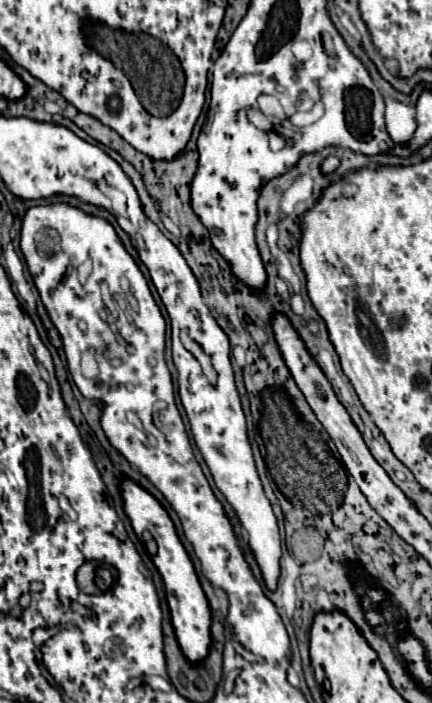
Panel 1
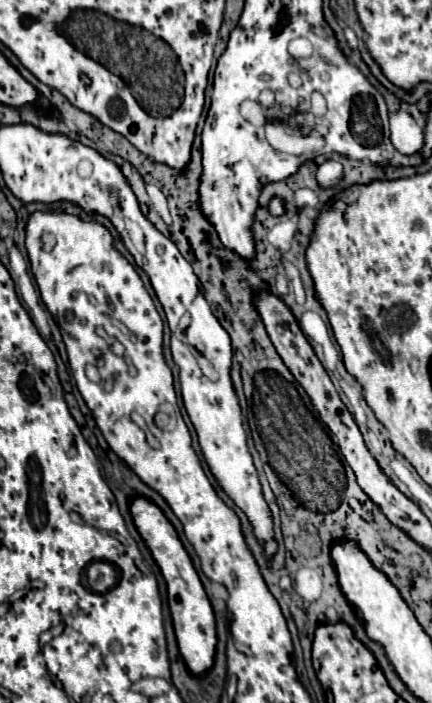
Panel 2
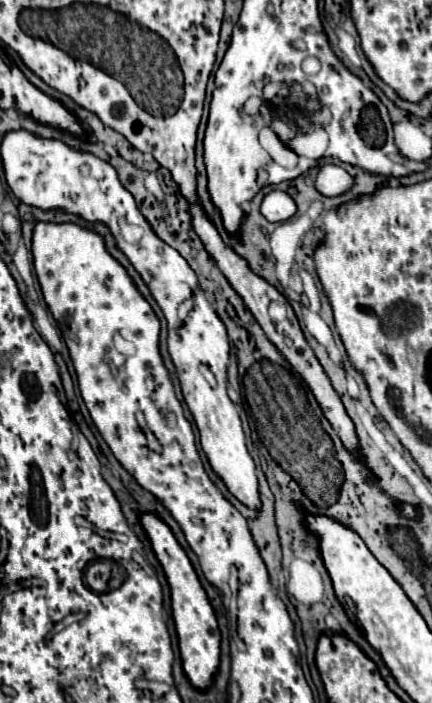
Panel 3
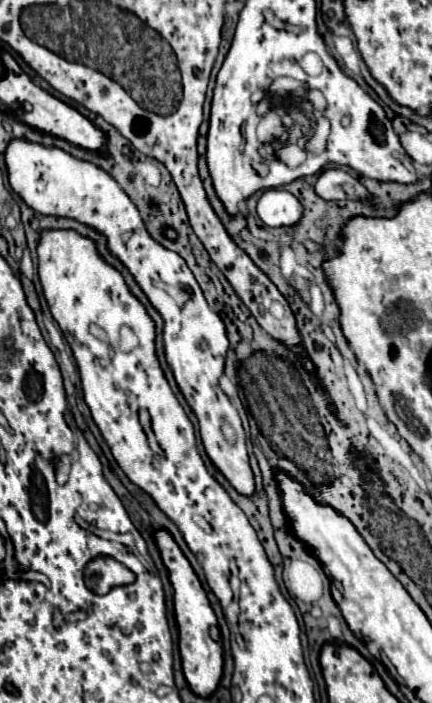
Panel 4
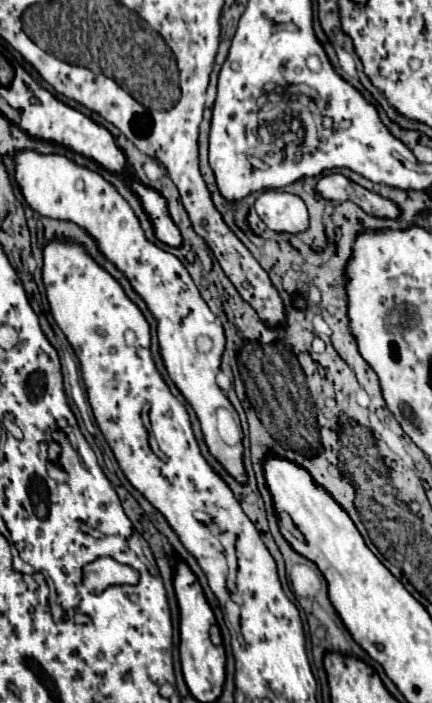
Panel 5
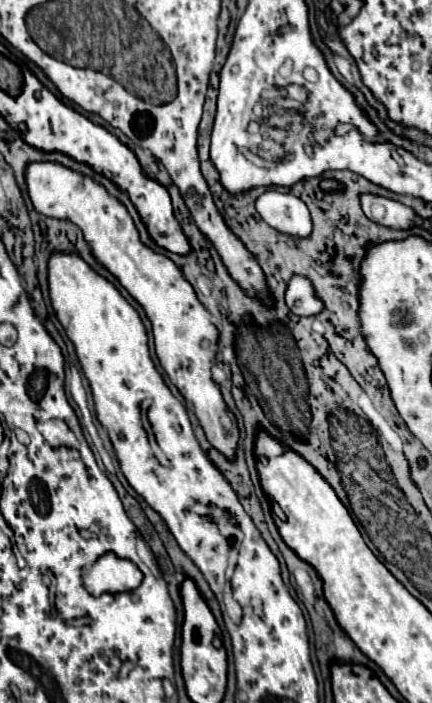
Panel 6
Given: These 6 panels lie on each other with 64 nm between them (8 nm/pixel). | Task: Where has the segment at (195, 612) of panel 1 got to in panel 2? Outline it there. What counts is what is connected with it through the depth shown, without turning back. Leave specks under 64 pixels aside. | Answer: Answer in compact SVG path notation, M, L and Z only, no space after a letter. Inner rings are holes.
M136 498L130 506L134 524L140 532L140 536L144 538L144 542L148 544L156 564L162 570L162 576L166 578L168 584L168 606L172 612L172 620L174 620L174 630L176 630L176 638L178 638L178 646L180 646L180 654L190 670L190 674L194 676L202 676L206 670L210 670L214 666L214 656L216 656L216 620L214 620L214 612L210 606L210 600L204 592L204 586L192 566L190 556L186 554L182 542L178 540L178 534L174 530L174 526L166 520L166 516L162 514L162 510L152 504L146 498Z

